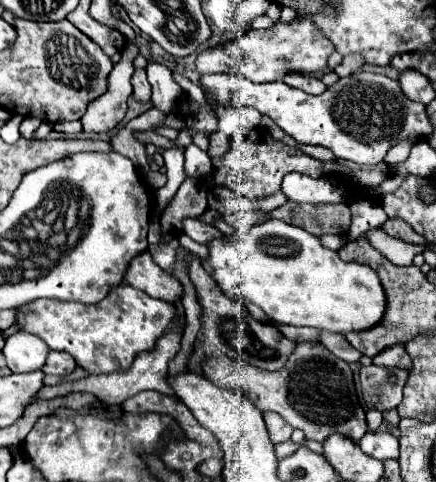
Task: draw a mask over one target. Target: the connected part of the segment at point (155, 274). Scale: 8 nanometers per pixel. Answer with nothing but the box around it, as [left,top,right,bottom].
[124,250,180,302]

